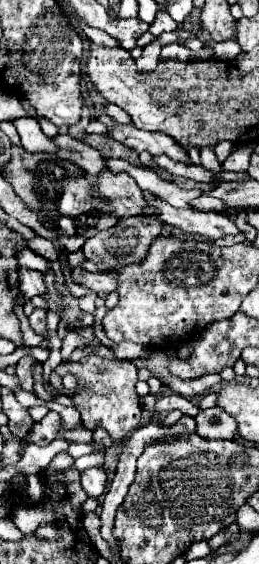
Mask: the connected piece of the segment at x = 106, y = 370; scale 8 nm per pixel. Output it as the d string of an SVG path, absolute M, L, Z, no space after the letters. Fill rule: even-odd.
M88 355L76 363L60 363L54 371L60 377L66 373L72 373L76 375L78 383L88 387L82 395L72 397L72 401L76 403L76 409L82 415L82 423L86 429L94 431L96 427L104 427L110 433L112 441L120 443L140 425L142 407L138 401L138 393L134 389L138 377L136 377L136 365L132 361L118 361L118 359Z

